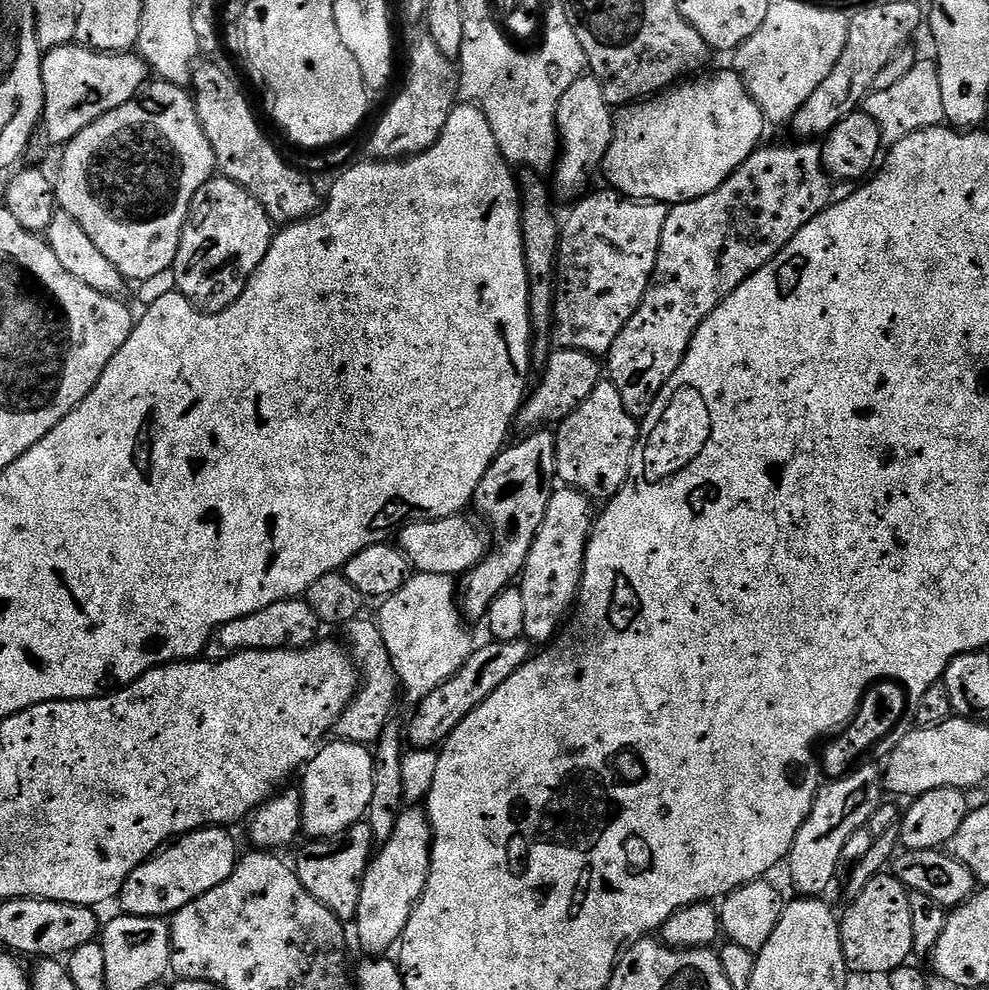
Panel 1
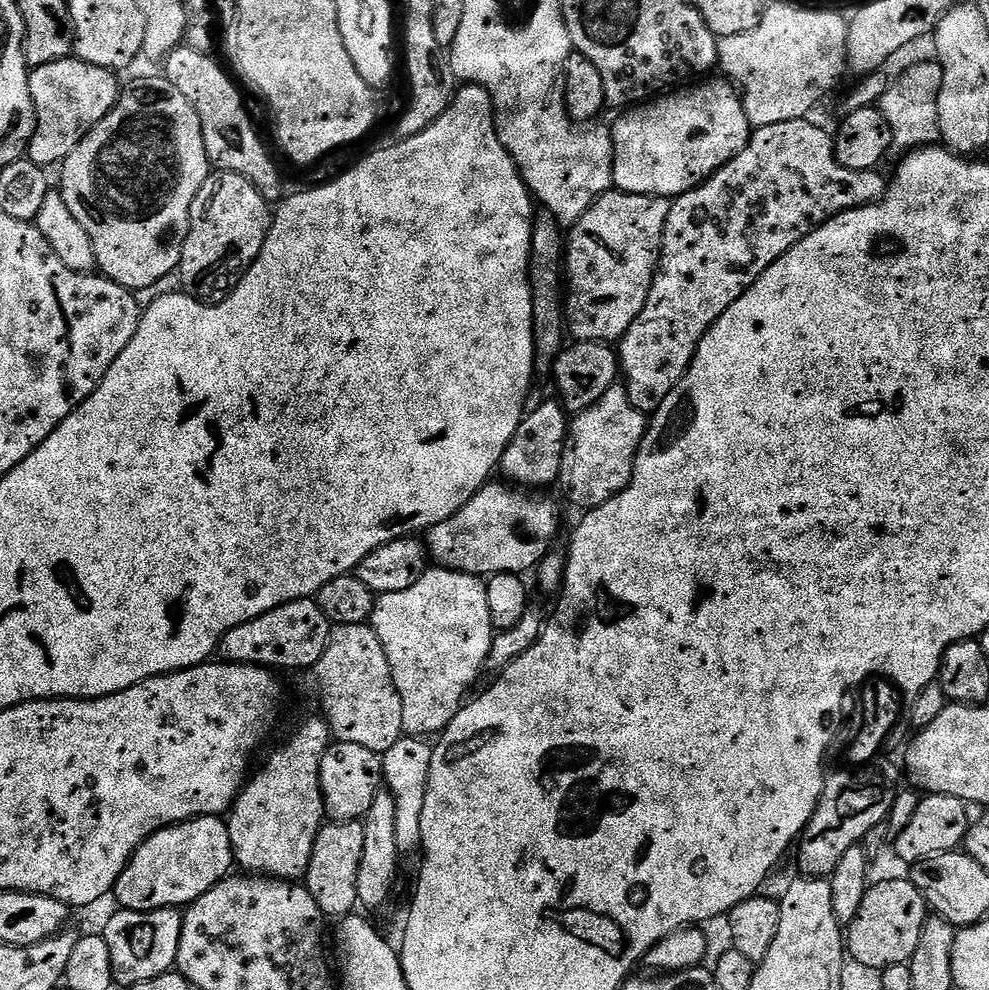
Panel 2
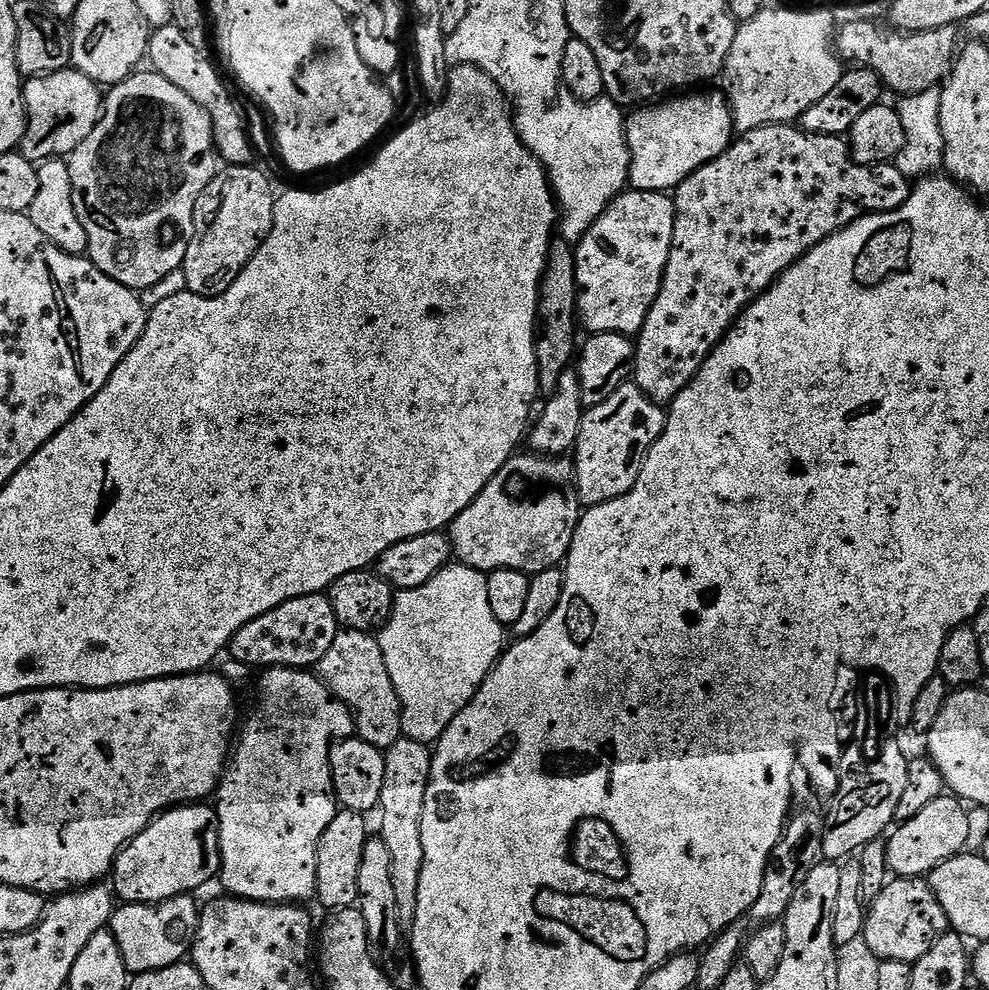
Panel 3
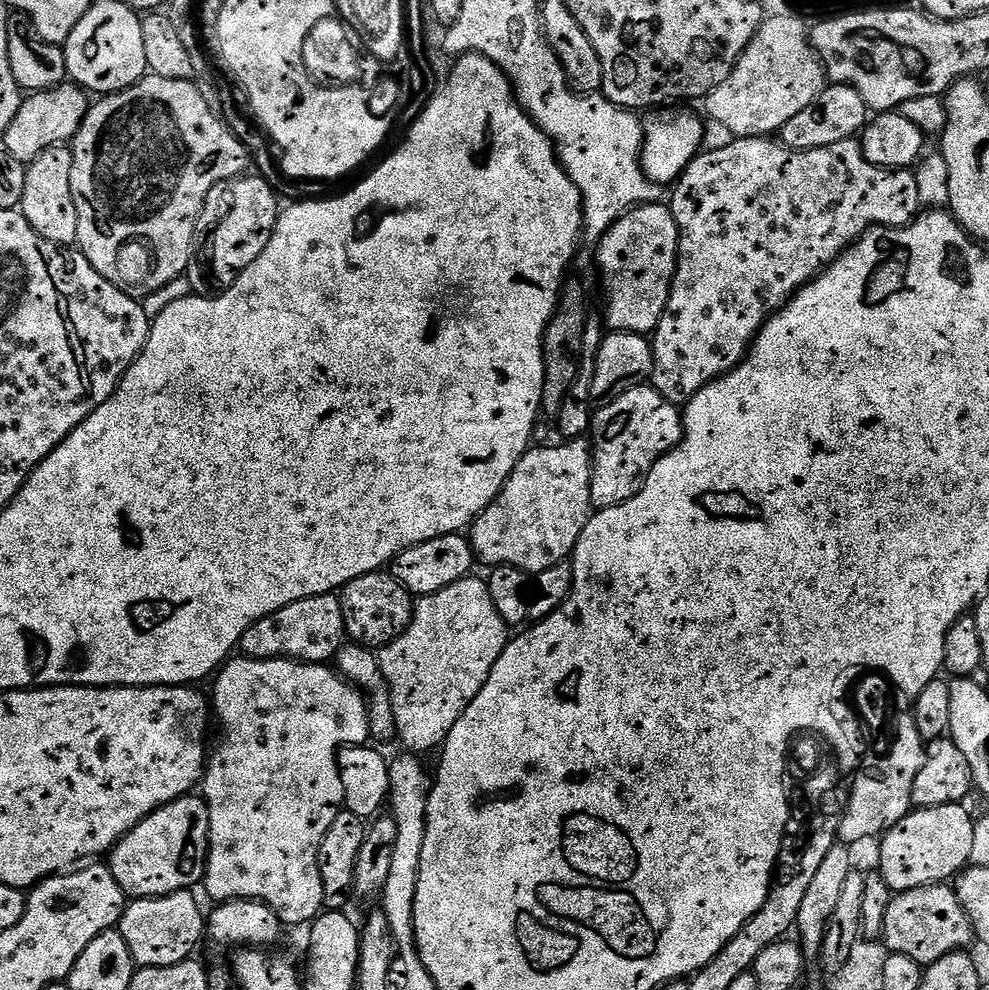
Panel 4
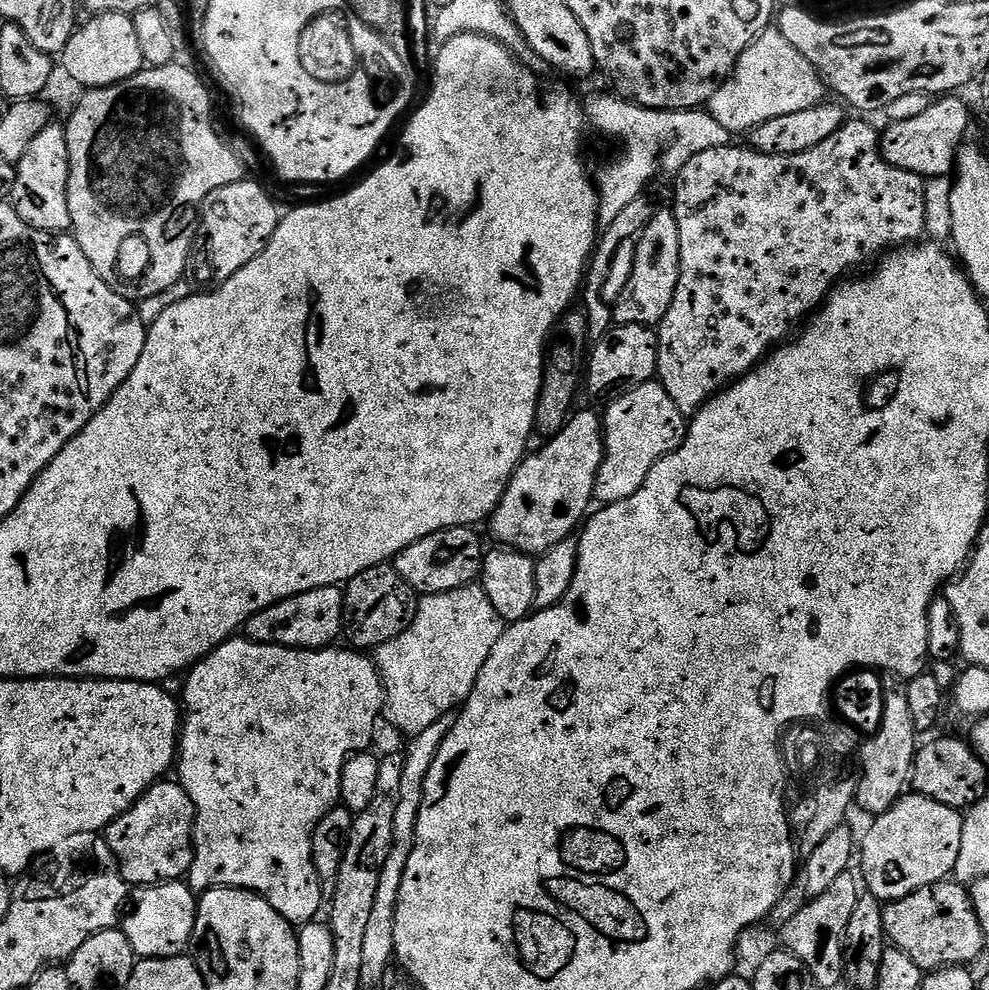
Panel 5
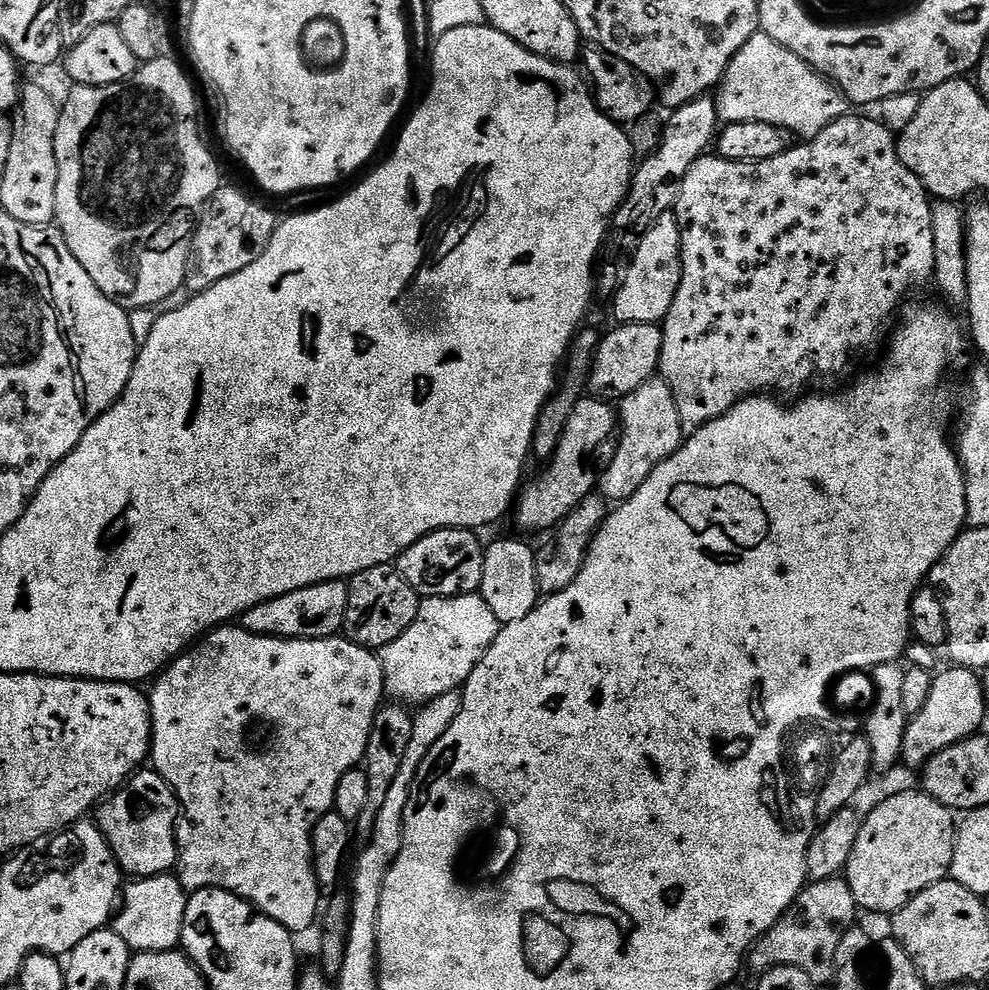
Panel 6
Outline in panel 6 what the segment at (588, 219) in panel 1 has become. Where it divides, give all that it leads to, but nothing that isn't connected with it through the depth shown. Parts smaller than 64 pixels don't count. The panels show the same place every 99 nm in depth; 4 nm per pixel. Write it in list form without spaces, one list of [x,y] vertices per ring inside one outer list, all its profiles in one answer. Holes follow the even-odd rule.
[[[675,211],[663,213],[654,220],[644,235],[640,237],[636,252],[630,257],[630,263],[614,293],[612,312],[616,315],[615,323],[622,324],[660,324],[666,318],[670,306],[674,306],[674,294],[682,282],[682,258],[680,257],[680,227]]]

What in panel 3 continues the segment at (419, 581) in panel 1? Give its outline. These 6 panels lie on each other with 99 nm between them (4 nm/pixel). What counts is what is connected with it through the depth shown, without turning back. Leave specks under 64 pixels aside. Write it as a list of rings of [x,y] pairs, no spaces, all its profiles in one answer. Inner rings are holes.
[[[459,562],[449,563],[437,576],[430,578],[426,586],[409,588],[395,597],[392,617],[379,629],[378,639],[386,669],[401,700],[401,730],[405,737],[432,746],[449,726],[456,723],[456,717],[475,698],[484,685],[484,679],[504,655],[504,632],[505,625],[494,618],[490,606],[487,575]]]

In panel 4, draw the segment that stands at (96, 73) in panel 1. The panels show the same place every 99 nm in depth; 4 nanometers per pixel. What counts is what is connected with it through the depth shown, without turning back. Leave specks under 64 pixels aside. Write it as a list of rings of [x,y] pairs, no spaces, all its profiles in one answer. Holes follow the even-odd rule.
[[[71,82],[25,95],[21,99],[18,114],[14,114],[14,122],[10,122],[2,137],[3,151],[21,162],[31,162],[47,148],[67,145],[78,134],[89,107],[89,93]]]

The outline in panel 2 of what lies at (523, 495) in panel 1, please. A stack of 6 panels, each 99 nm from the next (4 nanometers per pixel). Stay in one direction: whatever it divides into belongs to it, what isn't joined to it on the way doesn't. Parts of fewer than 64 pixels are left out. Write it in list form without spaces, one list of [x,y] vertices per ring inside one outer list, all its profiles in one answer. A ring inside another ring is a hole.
[[[553,398],[545,404],[538,405],[521,420],[510,446],[504,451],[504,457],[500,460],[499,471],[505,472],[509,476],[505,476],[509,481],[521,480],[524,483],[521,485],[532,490],[547,489],[544,488],[547,484],[555,485],[560,479],[560,467],[569,431],[570,416],[559,399]]]

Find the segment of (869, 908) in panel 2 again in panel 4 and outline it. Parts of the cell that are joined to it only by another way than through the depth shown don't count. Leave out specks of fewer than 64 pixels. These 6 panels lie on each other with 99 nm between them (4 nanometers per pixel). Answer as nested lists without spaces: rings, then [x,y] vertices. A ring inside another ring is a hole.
[[[947,883],[918,886],[905,892],[895,893],[891,898],[893,900],[884,908],[884,937],[882,937],[882,943],[889,953],[906,954],[906,958],[914,958],[914,962],[927,966],[934,963],[944,953],[963,949],[968,946],[964,944],[973,943],[972,927],[960,903],[956,900],[955,891]]]

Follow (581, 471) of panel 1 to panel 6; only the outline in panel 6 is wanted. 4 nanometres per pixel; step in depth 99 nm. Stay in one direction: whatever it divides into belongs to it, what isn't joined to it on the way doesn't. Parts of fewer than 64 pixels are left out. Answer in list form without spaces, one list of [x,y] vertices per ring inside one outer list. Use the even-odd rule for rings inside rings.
[[[659,378],[642,382],[638,390],[625,396],[618,404],[618,440],[620,445],[608,464],[608,469],[598,476],[598,492],[610,502],[630,499],[650,478],[650,474],[666,458],[675,454],[686,437],[678,418],[678,406],[672,397],[670,386]]]

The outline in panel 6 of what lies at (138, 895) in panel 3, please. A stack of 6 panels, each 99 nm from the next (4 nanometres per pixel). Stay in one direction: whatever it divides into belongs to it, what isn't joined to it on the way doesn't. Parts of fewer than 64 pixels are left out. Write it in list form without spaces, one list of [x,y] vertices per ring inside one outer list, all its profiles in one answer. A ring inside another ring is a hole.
[[[137,771],[123,787],[113,792],[99,809],[98,817],[99,826],[120,864],[121,873],[128,875],[129,872],[132,878],[171,873],[177,867],[182,851],[178,840],[176,844],[176,819],[182,816],[180,799],[159,772],[144,771]]]

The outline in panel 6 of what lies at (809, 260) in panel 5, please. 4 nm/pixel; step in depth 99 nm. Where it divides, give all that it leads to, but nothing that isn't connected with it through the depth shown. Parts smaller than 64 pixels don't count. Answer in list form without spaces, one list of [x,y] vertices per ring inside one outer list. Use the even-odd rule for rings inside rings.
[[[845,114],[838,117],[826,130],[822,130],[812,140],[804,140],[795,148],[789,146],[784,153],[778,154],[774,158],[766,158],[765,161],[730,161],[724,159],[719,154],[704,154],[696,160],[686,176],[680,182],[680,192],[677,194],[674,211],[676,221],[680,227],[680,257],[682,258],[682,282],[678,286],[678,294],[674,294],[674,306],[666,314],[662,322],[662,354],[660,355],[660,367],[658,369],[659,379],[664,380],[672,391],[674,402],[678,406],[678,418],[682,422],[682,430],[685,437],[693,436],[706,422],[714,422],[722,414],[726,414],[740,400],[745,400],[748,396],[767,393],[768,388],[781,388],[784,392],[796,392],[799,388],[804,388],[808,384],[811,376],[836,376],[852,360],[855,352],[860,352],[863,348],[868,348],[880,336],[880,331],[888,324],[888,319],[901,311],[900,303],[907,298],[911,292],[916,292],[919,288],[924,288],[927,284],[931,285],[934,280],[936,267],[934,266],[934,226],[932,225],[932,206],[933,201],[924,189],[924,184],[915,176],[909,168],[902,162],[902,158],[896,149],[897,137],[884,124],[874,122],[862,114]]]

